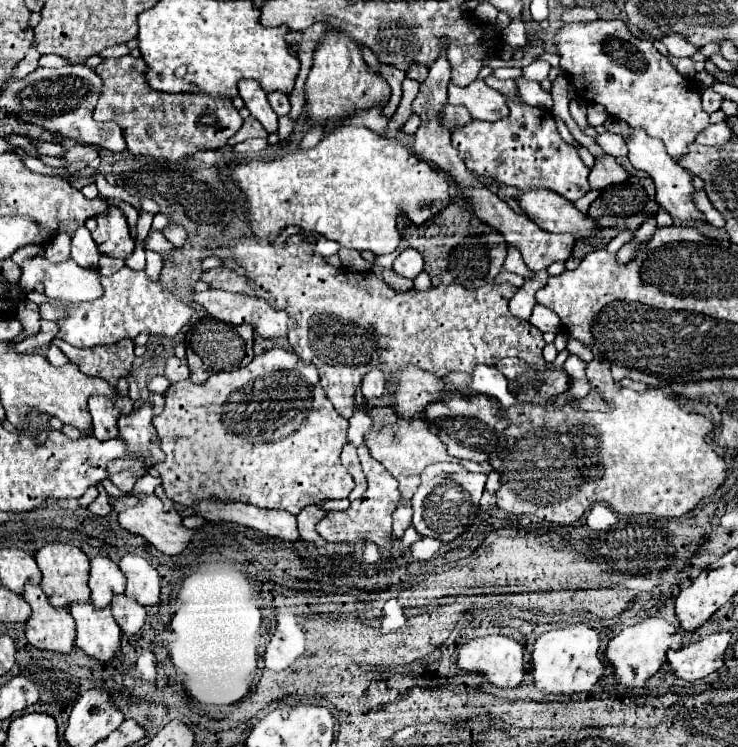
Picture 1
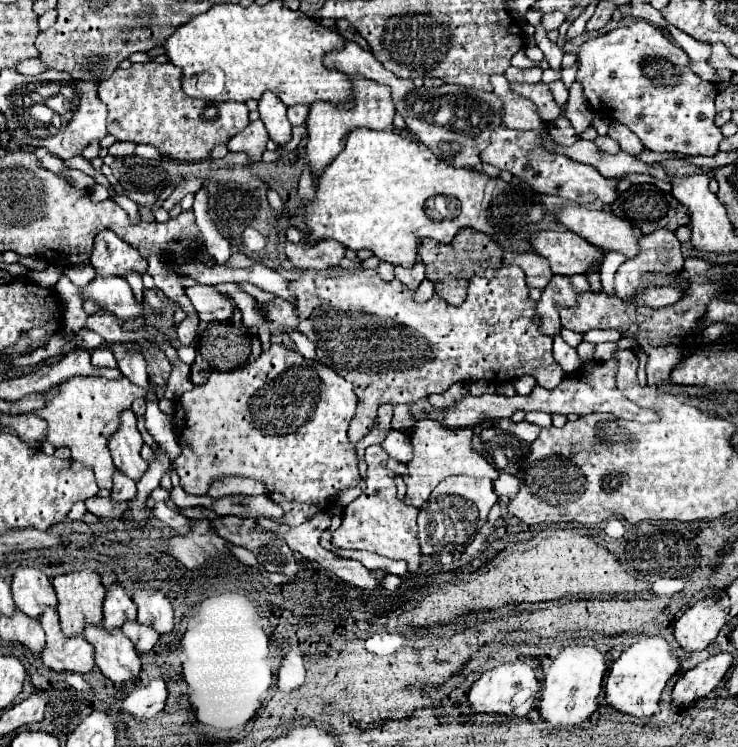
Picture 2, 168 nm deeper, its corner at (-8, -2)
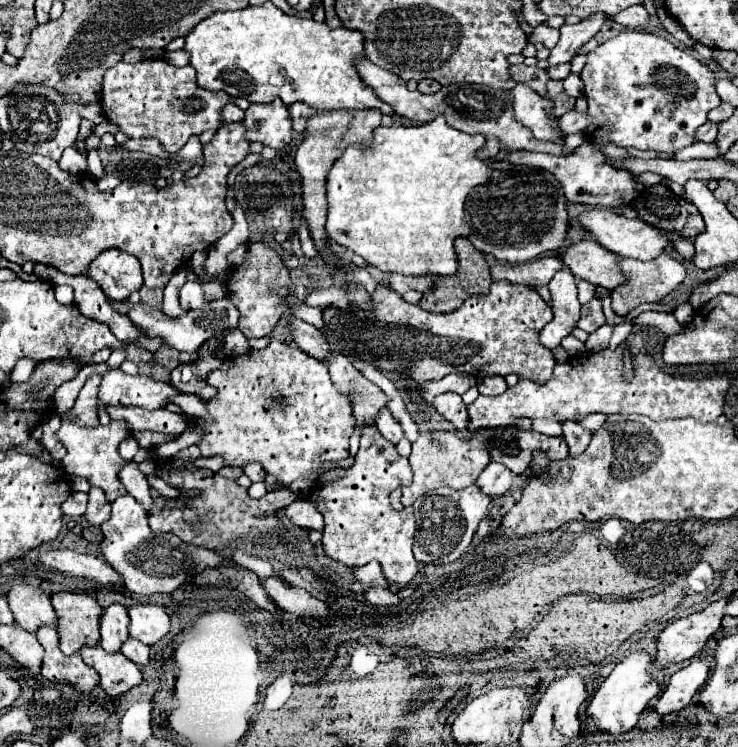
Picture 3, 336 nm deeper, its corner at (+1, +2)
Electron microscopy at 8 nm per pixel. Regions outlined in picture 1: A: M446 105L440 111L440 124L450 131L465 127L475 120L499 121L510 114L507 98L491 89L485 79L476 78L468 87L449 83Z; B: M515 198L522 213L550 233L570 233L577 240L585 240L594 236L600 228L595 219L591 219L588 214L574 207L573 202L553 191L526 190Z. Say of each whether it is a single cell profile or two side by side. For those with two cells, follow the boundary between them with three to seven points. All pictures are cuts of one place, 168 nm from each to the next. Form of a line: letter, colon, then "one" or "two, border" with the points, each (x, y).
A: two, border (448, 102), (462, 104), (475, 119)
B: one

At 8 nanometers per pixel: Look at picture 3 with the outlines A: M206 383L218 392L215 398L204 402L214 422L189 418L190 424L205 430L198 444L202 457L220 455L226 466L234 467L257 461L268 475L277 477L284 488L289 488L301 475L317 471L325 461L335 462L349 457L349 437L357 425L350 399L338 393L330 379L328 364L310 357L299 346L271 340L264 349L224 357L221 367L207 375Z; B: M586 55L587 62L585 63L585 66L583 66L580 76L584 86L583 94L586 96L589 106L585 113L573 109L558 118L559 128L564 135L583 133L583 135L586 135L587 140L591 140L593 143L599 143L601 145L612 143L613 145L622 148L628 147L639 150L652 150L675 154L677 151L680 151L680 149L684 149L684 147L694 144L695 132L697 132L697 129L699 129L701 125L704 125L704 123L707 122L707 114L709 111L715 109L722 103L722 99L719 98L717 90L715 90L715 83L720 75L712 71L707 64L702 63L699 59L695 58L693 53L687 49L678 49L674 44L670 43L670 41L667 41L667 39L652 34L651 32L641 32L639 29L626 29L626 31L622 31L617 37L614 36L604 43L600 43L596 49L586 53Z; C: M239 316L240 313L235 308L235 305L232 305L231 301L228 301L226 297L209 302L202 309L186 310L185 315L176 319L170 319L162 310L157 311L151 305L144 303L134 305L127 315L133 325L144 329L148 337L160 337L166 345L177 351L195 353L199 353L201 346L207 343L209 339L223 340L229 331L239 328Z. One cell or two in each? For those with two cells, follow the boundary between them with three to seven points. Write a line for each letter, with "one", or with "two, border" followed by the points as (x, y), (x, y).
A: one
B: one
C: one

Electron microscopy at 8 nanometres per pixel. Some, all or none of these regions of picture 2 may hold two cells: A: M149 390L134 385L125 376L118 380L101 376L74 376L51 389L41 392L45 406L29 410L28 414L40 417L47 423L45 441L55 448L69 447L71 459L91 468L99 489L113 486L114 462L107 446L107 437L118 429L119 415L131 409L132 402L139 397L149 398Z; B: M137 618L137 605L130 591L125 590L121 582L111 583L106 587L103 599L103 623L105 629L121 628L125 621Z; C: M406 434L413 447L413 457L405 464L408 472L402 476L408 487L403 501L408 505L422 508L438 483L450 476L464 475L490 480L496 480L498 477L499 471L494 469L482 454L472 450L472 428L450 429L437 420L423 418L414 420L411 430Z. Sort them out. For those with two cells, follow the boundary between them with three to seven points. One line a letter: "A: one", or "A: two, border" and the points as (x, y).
A: one
B: one
C: one

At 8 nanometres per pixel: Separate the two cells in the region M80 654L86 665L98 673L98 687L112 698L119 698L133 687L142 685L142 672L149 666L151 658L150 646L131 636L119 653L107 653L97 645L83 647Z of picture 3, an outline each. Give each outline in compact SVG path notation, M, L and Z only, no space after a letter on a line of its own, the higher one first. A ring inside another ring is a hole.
M131 636L121 646L121 651L129 661L133 661L134 665L139 667L139 670L144 671L149 666L151 653L150 646L144 645L138 639L133 639Z
M97 645L83 647L80 654L86 665L98 673L100 677L98 687L106 696L119 698L133 687L142 685L143 671L122 653L107 653Z

